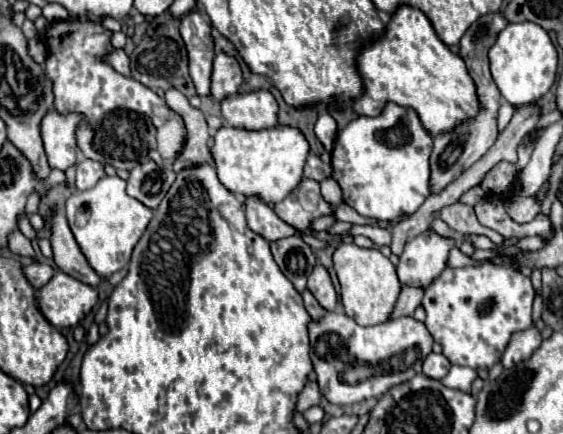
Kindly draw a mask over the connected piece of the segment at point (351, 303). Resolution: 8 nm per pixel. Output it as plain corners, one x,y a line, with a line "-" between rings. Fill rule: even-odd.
341,243
335,249
333,265
341,283
341,303
349,317
353,317
361,325
377,325
391,317
395,299
401,291
401,283
393,263
385,255
381,255
379,249
361,249
355,243

